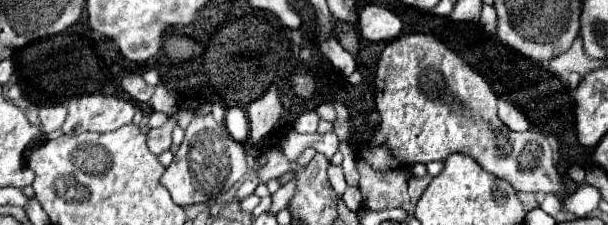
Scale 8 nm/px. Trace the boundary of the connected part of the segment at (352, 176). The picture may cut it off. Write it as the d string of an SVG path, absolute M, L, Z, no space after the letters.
M340 143L338 151L344 155L344 161L342 161L342 169L344 169L344 175L346 175L346 183L348 185L356 185L358 183L358 171L354 167L354 149L348 145L348 143Z

